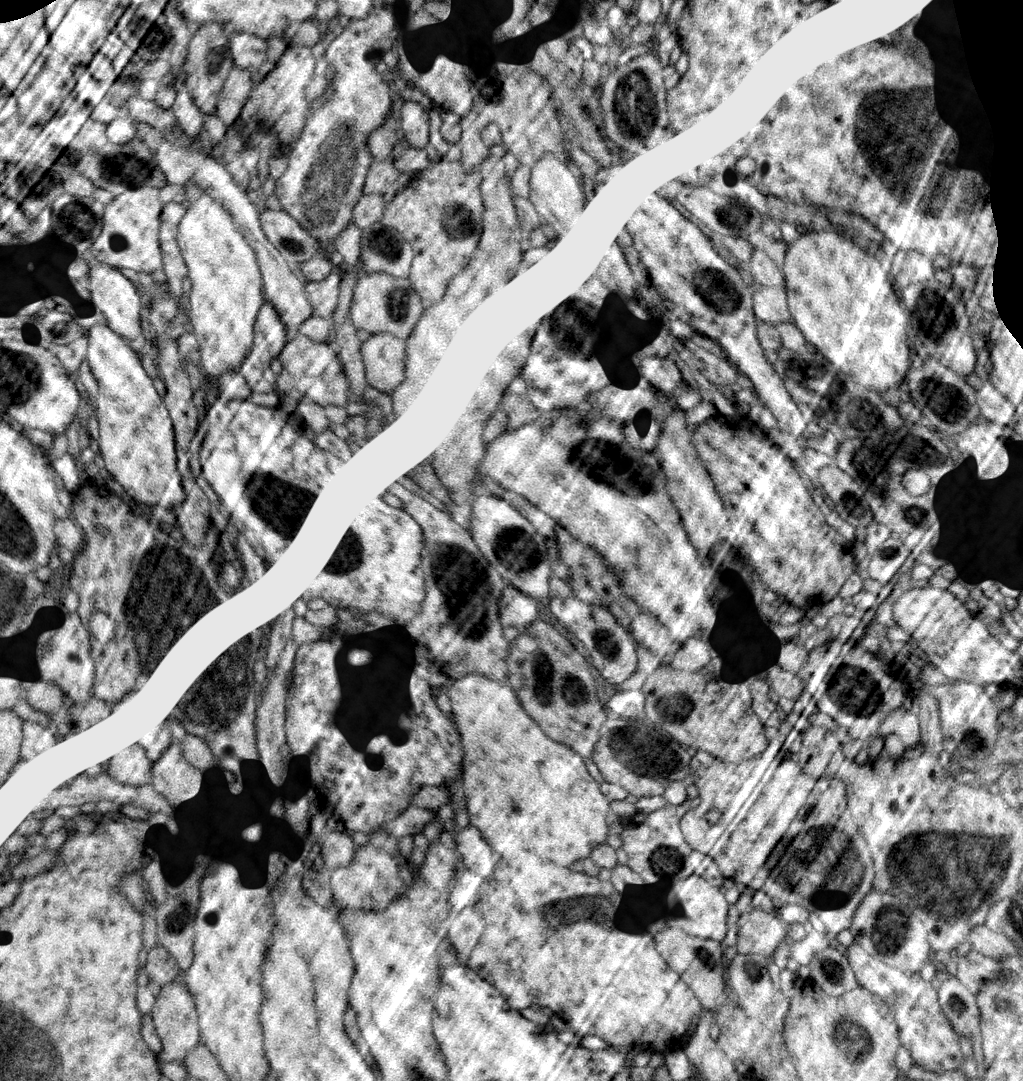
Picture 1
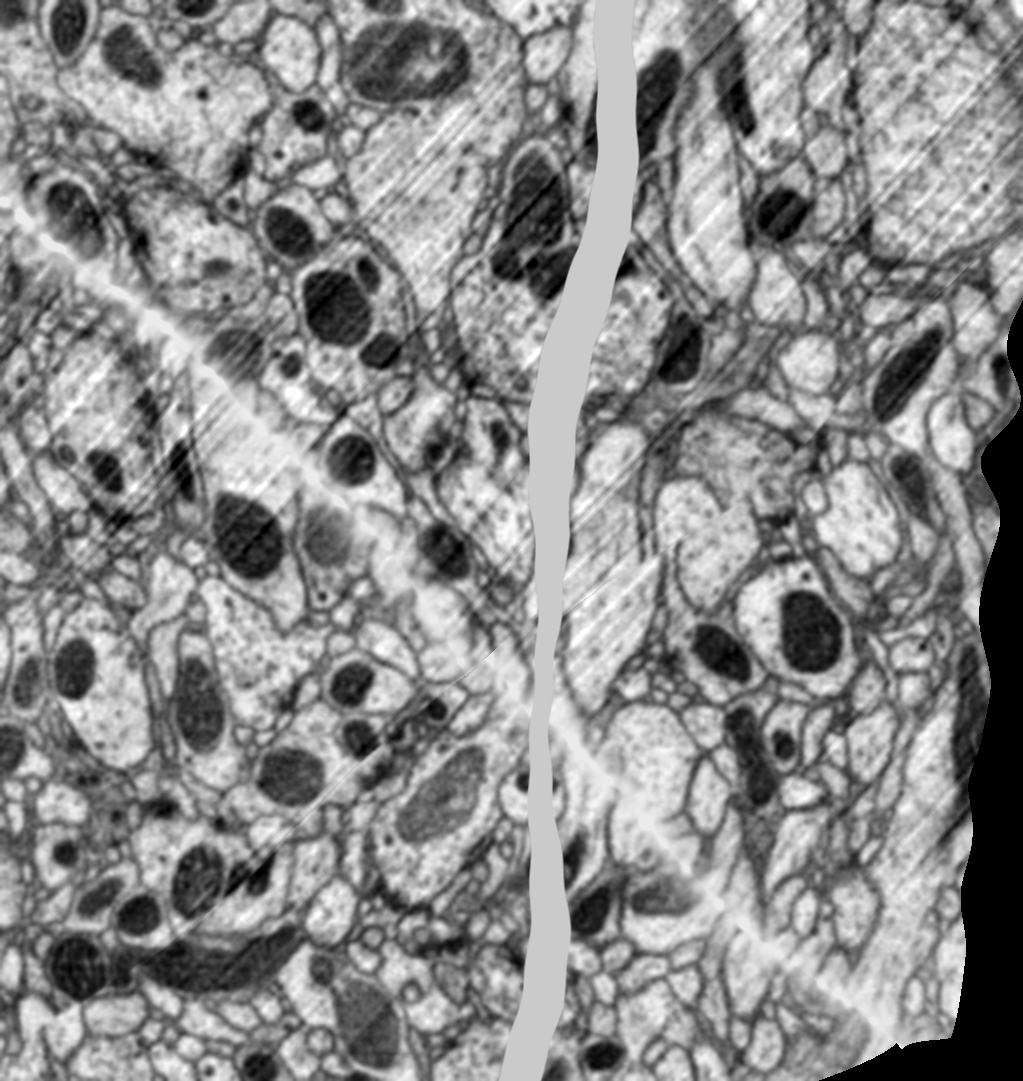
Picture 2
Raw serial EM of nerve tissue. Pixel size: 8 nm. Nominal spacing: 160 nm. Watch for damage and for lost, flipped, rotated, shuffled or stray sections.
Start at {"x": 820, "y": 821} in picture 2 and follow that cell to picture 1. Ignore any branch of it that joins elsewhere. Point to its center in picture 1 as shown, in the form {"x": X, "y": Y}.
{"x": 44, "y": 100}

